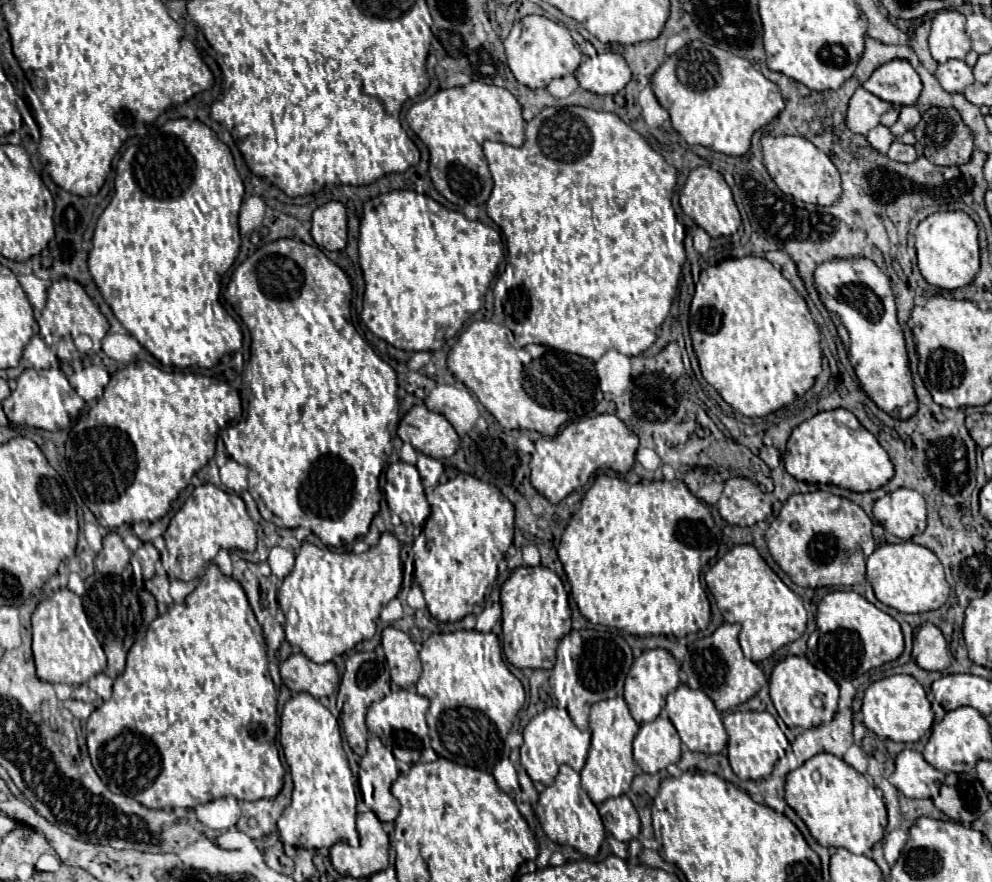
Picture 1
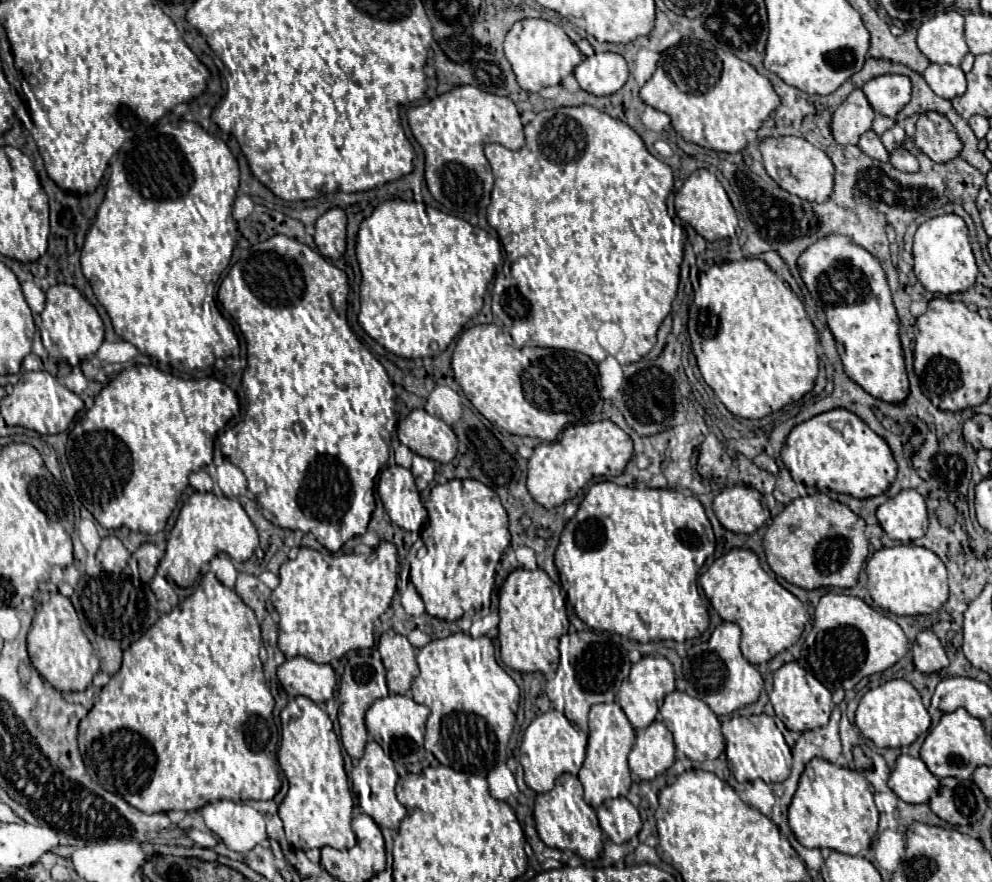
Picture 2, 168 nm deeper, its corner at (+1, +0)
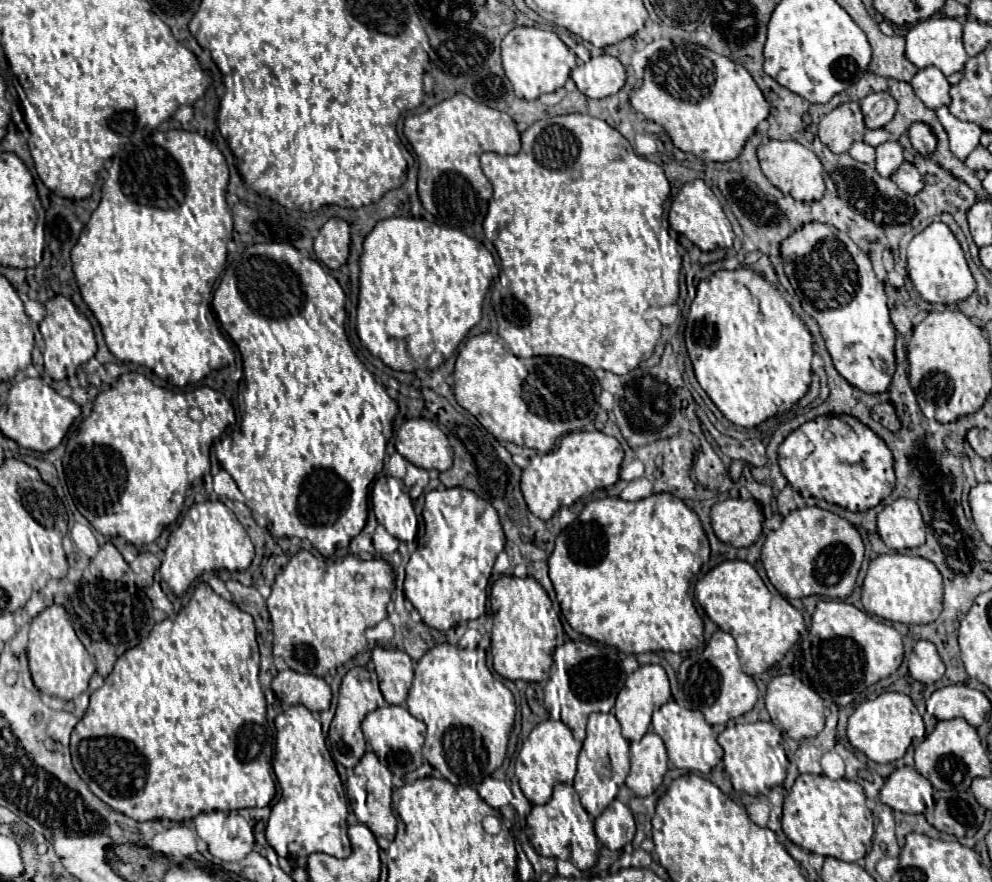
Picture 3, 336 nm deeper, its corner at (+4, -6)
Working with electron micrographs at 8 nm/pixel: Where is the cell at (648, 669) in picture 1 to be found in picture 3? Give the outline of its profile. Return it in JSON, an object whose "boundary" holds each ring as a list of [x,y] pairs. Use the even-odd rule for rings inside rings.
{"boundary":[[[646,664],[646,666],[640,666],[636,672],[632,672],[626,678],[626,684],[620,690],[614,706],[614,714],[622,726],[622,736],[626,740],[640,740],[650,728],[652,712],[662,704],[666,704],[668,698],[670,698],[670,682],[668,682],[666,670],[660,664]]]}

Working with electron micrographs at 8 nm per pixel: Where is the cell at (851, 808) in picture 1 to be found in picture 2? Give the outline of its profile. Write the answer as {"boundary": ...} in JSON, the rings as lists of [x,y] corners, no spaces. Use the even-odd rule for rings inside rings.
{"boundary":[[[815,758],[805,766],[789,806],[789,826],[805,848],[831,848],[855,856],[871,846],[877,832],[877,820],[879,812],[869,782],[859,772],[835,766],[821,758]]]}

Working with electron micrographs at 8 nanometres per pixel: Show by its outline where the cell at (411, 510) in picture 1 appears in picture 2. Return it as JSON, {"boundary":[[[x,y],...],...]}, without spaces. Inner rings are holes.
{"boundary":[[[397,464],[393,466],[387,466],[381,476],[379,476],[379,484],[377,484],[377,494],[389,514],[389,518],[403,530],[409,530],[409,532],[417,532],[421,530],[421,526],[427,522],[427,510],[425,506],[421,504],[421,498],[419,498],[419,490],[415,488],[415,480],[413,480],[413,474],[411,470],[407,468],[401,468]]]}

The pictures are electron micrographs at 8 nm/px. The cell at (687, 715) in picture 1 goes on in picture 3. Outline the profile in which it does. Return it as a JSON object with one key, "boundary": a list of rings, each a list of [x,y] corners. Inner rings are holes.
{"boundary":[[[672,698],[654,712],[652,716],[654,732],[664,740],[668,758],[676,768],[684,770],[696,770],[702,774],[708,774],[720,760],[722,760],[722,748],[716,742],[712,726],[706,722],[704,714],[700,710],[688,710],[684,706],[678,706]]]}

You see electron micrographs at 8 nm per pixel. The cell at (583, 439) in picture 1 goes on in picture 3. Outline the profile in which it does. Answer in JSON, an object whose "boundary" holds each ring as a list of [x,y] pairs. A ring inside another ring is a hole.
{"boundary":[[[579,430],[566,434],[560,442],[560,446],[552,452],[539,454],[536,451],[517,446],[513,443],[504,443],[504,447],[510,452],[514,462],[514,454],[528,460],[528,466],[522,470],[522,494],[524,500],[534,516],[540,520],[550,520],[556,510],[562,506],[572,506],[578,498],[598,490],[612,486],[618,480],[620,464],[624,460],[624,450],[620,442],[600,430]]]}

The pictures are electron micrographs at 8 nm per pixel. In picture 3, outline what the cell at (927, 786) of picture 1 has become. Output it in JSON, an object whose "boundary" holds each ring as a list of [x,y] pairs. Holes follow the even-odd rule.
{"boundary":[[[902,766],[896,768],[884,788],[880,790],[880,800],[892,810],[908,814],[922,814],[928,808],[927,800],[932,800],[934,788],[916,768]]]}

